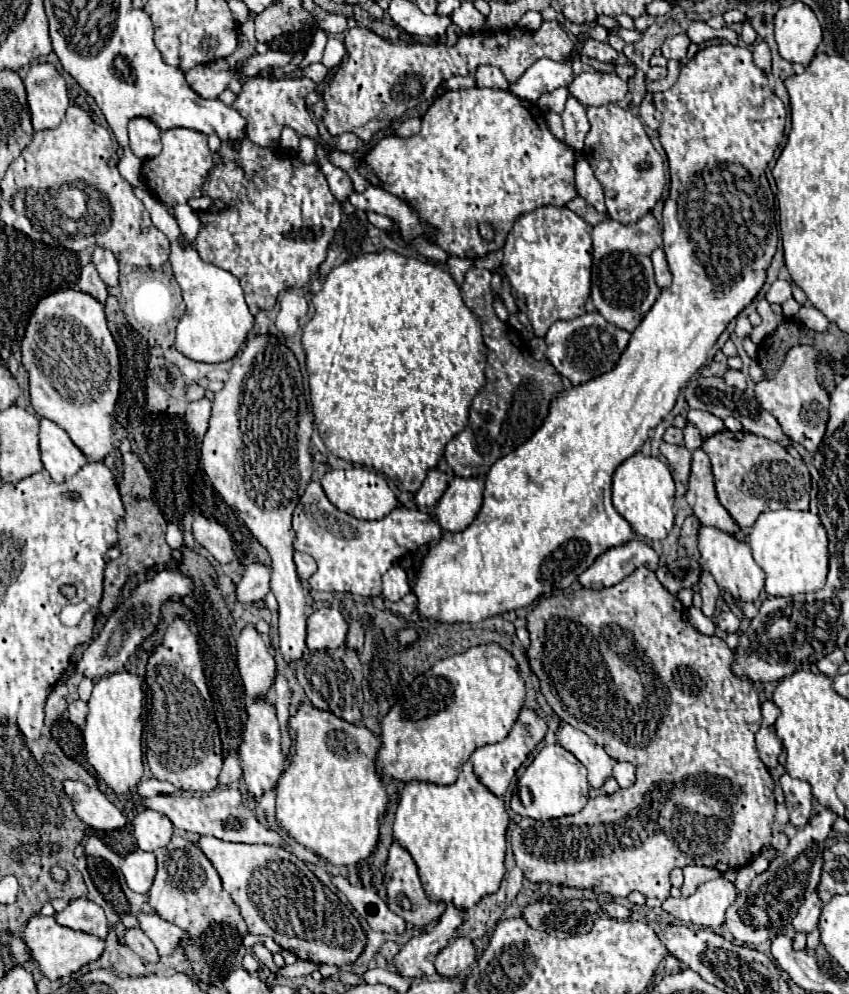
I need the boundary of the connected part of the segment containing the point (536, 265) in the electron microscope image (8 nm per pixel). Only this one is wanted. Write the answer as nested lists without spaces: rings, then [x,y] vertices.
[[[543,205],[515,221],[505,249],[503,249],[503,271],[511,283],[513,299],[519,311],[527,313],[535,335],[545,337],[549,327],[559,319],[571,319],[585,313],[585,301],[591,295],[591,263],[593,263],[593,247],[591,247],[591,225],[575,215],[567,207]]]

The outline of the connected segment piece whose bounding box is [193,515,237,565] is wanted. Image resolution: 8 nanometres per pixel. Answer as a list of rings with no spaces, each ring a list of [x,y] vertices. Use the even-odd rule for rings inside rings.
[[[197,515],[193,521],[193,535],[221,565],[237,559],[233,539],[219,523],[211,523],[207,517]]]

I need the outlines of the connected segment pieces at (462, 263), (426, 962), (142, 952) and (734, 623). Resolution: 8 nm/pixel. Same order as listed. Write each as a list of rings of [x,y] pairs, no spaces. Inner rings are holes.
[[[449,257],[447,259],[447,265],[449,265],[449,273],[455,279],[455,283],[461,285],[463,283],[463,277],[465,277],[467,269],[473,265],[473,261],[471,259],[461,259],[461,257]]]
[[[447,905],[441,919],[433,929],[411,937],[403,949],[395,955],[393,963],[403,977],[429,977],[435,975],[433,961],[441,949],[447,947],[453,933],[465,923],[467,911],[457,909],[455,905]]]
[[[127,929],[125,931],[125,945],[131,947],[139,957],[147,959],[147,961],[157,961],[157,949],[151,943],[151,939],[141,931],[141,929]]]
[[[731,611],[729,613],[721,613],[717,617],[717,627],[721,631],[725,631],[725,633],[737,633],[739,631],[739,625],[741,625],[739,617],[735,613],[731,613]]]

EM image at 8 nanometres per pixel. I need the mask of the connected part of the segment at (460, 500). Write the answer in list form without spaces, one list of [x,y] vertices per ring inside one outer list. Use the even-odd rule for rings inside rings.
[[[453,477],[443,493],[435,517],[445,531],[463,531],[479,513],[483,501],[483,477]]]

